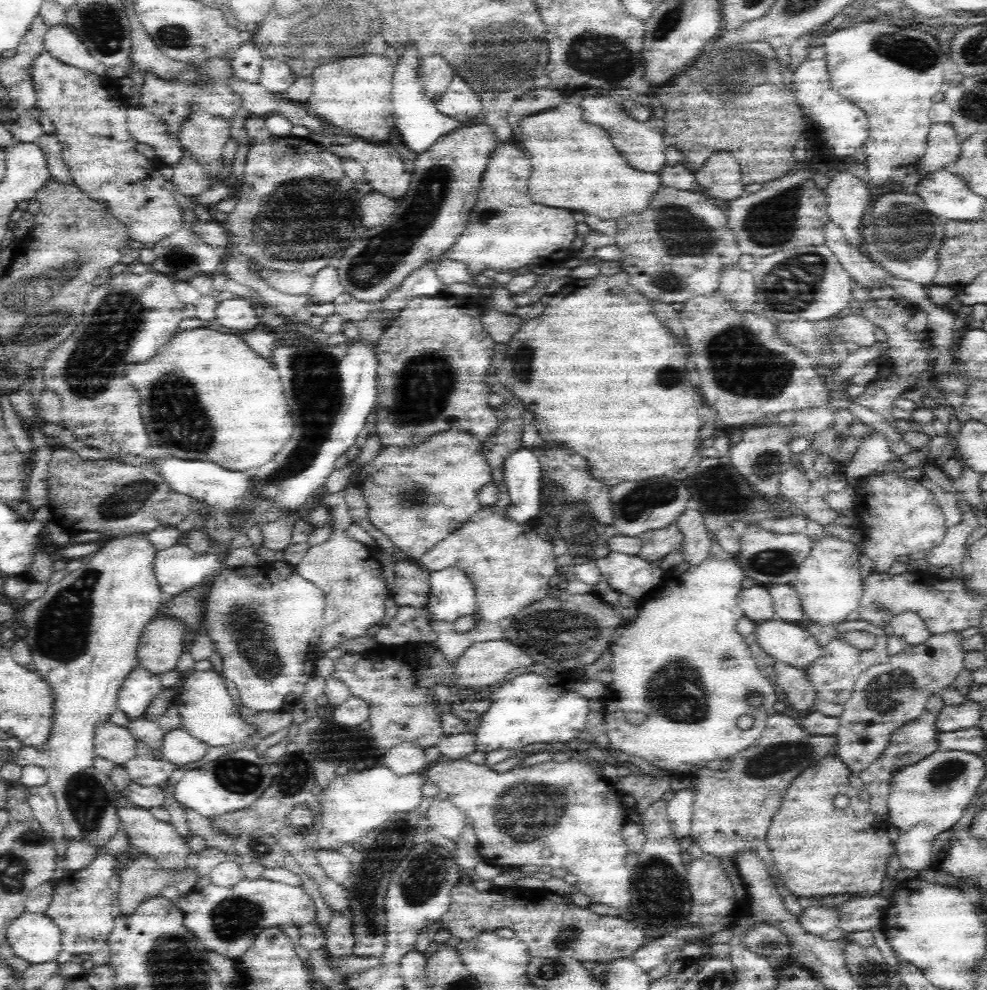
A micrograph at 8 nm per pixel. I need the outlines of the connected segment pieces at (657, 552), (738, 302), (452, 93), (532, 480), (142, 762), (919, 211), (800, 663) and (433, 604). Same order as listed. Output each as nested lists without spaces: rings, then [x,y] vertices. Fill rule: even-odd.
[[[677,524],[643,533],[639,538],[642,548],[638,555],[648,562],[662,560],[672,550],[682,549],[684,545],[684,535]]]
[[[730,266],[722,270],[719,293],[742,314],[758,310],[756,302],[756,287],[751,271],[744,271],[741,267]]]
[[[454,74],[450,84],[441,92],[435,102],[438,112],[454,118],[461,123],[480,120],[484,107],[482,99],[458,75]]]
[[[527,447],[506,458],[503,482],[510,497],[506,509],[508,517],[516,522],[536,521],[541,508],[540,478],[538,457]]]
[[[138,754],[123,767],[131,782],[140,786],[160,786],[160,782],[168,780],[175,769],[171,762]]]
[[[891,192],[881,195],[863,216],[862,252],[880,262],[888,271],[903,281],[929,286],[938,268],[938,251],[945,229],[945,220],[926,211],[924,201],[915,192]]]
[[[778,619],[755,623],[754,630],[762,650],[775,662],[807,669],[822,658],[824,649],[805,629]]]
[[[456,566],[430,572],[430,592],[425,614],[433,620],[454,624],[462,616],[478,616],[477,591],[469,575]]]

